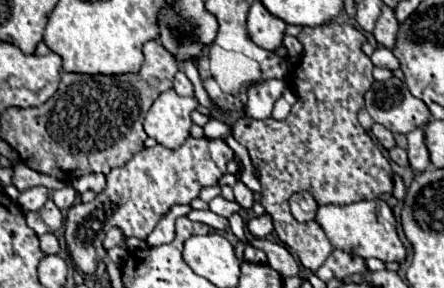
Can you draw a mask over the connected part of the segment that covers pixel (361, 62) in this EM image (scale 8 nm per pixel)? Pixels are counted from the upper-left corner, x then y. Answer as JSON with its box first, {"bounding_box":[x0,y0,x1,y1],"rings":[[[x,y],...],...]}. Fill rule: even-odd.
{"bounding_box":[232,19,394,271],"rings":[[[336,19],[318,25],[318,27],[304,27],[298,35],[298,41],[302,43],[304,51],[300,55],[300,61],[290,69],[286,81],[294,89],[298,101],[292,105],[290,115],[284,121],[276,119],[264,119],[256,121],[250,117],[240,117],[234,123],[232,135],[238,143],[242,143],[252,159],[252,165],[260,171],[260,185],[262,185],[262,199],[266,213],[274,219],[274,229],[282,243],[300,259],[302,267],[310,271],[318,271],[318,267],[328,259],[328,255],[334,251],[332,243],[320,231],[316,223],[296,223],[296,219],[290,215],[288,201],[292,193],[296,191],[310,191],[316,199],[316,203],[336,203],[336,205],[348,205],[354,201],[364,199],[378,199],[384,193],[390,193],[394,187],[394,173],[390,169],[388,159],[382,155],[382,151],[372,143],[366,129],[358,123],[356,113],[364,107],[364,93],[374,83],[372,77],[372,61],[362,51],[362,43],[366,37],[362,31],[358,31],[354,25],[338,23]]]}

